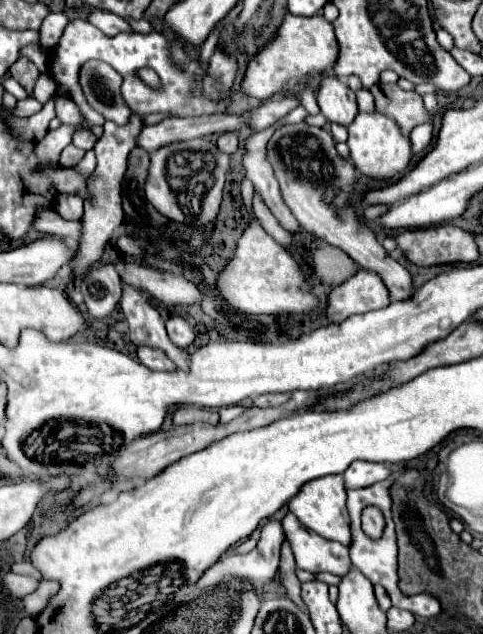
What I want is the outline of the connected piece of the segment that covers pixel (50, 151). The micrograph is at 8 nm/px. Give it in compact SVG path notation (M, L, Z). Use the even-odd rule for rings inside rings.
M63 124L61 128L47 132L47 136L37 142L37 150L35 150L37 156L39 156L43 162L57 164L61 150L63 150L67 144L71 144L71 136L73 136L75 130L77 130L75 126Z

